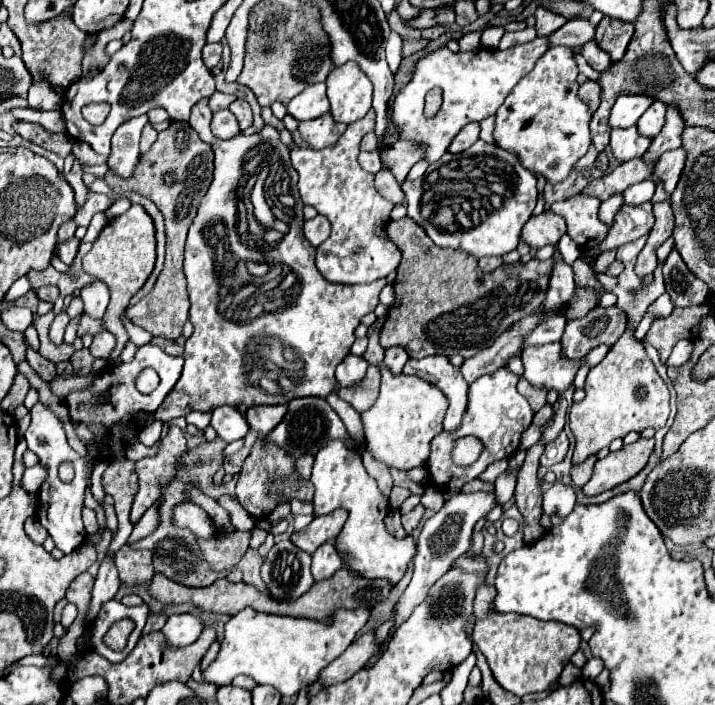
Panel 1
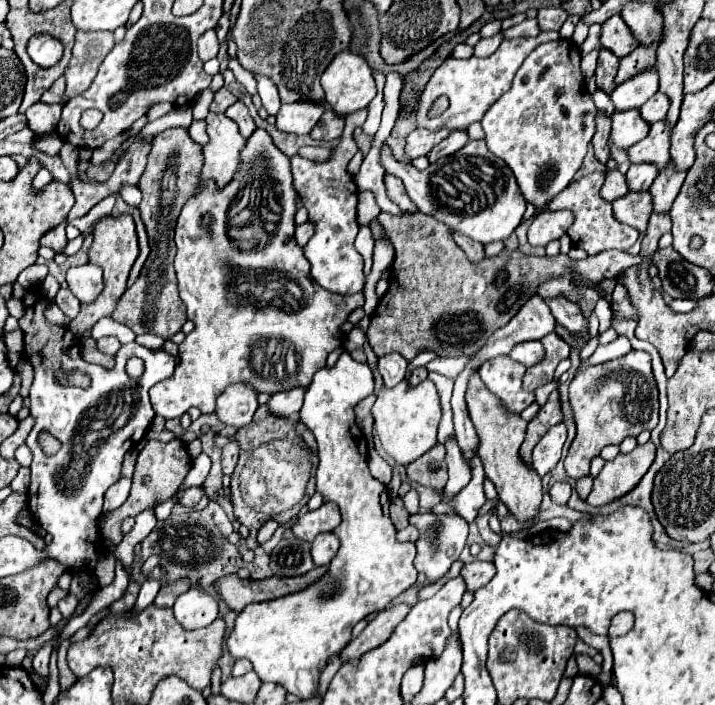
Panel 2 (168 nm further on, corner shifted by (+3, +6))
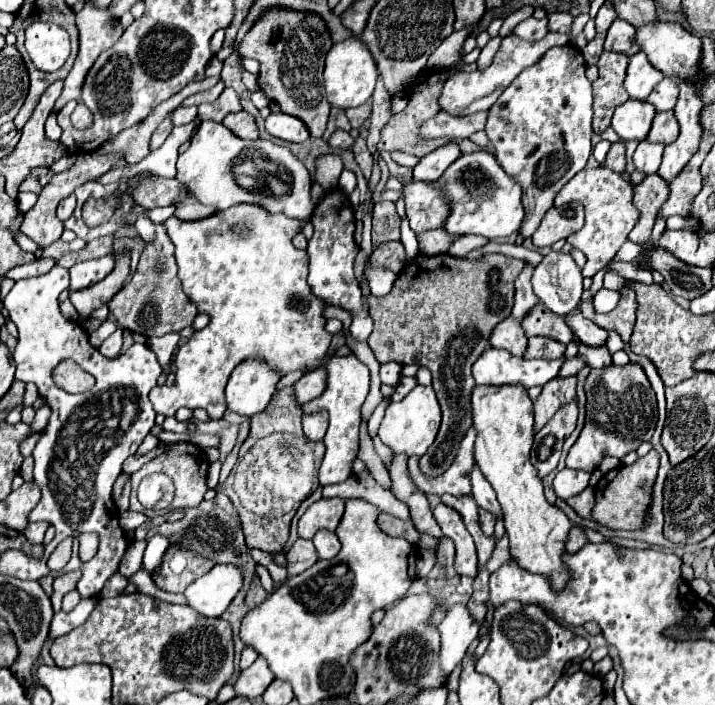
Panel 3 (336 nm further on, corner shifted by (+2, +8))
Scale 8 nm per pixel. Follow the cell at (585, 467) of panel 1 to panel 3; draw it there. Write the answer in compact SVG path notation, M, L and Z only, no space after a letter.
M586 487L580 495L576 497L570 497L566 503L584 519L592 519L592 507L594 507L594 489L592 487Z

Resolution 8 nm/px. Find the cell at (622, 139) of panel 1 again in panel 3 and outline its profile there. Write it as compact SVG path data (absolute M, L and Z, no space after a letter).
M628 99L624 105L618 105L612 117L612 127L622 139L642 141L646 139L656 109L648 101Z

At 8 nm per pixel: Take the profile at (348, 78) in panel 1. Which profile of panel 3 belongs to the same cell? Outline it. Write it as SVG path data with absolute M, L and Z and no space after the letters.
M348 37L340 43L334 43L332 49L326 55L326 69L324 69L324 83L326 83L326 95L332 107L348 109L348 107L358 107L366 103L372 97L374 85L378 79L376 63L368 47L364 47L362 39L358 37Z

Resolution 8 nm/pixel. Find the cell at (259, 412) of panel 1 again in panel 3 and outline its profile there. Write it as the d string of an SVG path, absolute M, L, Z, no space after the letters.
M318 367L308 371L294 387L296 387L296 397L300 399L300 403L308 403L316 397L320 397L326 389L326 369Z

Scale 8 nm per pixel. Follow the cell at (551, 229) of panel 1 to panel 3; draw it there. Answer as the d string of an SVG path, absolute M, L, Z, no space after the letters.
M572 201L562 207L552 207L544 215L540 227L532 235L532 243L540 247L550 247L560 239L568 239L572 233L584 227L584 205Z

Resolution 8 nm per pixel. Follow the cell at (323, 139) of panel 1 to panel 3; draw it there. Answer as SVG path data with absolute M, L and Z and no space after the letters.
M336 131L328 143L330 143L330 147L334 147L334 149L350 149L350 147L354 145L354 139L352 139L350 133L346 133L346 131Z

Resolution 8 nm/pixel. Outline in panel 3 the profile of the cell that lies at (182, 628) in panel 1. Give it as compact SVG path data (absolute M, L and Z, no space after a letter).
M216 565L212 571L196 579L184 595L188 605L206 617L220 617L244 583L242 569L238 565Z

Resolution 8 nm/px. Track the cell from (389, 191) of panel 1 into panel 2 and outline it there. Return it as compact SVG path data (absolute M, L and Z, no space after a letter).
M385 175L385 187L387 187L387 195L393 203L397 203L403 211L417 211L413 201L407 197L405 189L403 189L403 183L399 181L399 177L395 175Z

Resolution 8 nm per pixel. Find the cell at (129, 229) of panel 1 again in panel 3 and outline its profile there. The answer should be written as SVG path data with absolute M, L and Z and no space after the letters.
M128 253L116 255L116 267L108 277L104 277L100 283L92 287L86 287L84 291L70 291L68 299L76 307L80 317L88 317L94 309L98 309L100 305L106 305L112 299L112 295L116 295L116 291L120 291L124 279L130 273L128 265L130 265Z

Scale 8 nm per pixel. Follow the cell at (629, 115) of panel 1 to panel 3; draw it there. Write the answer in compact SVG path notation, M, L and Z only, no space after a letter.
M638 51L636 55L630 57L624 87L632 99L646 99L662 79L664 79L664 75L660 75L660 71L656 71L656 67L652 67L648 63L648 59L642 51Z

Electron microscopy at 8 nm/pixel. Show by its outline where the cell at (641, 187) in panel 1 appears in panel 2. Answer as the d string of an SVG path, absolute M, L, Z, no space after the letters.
M631 165L625 177L629 191L647 191L657 177L657 171L655 165Z

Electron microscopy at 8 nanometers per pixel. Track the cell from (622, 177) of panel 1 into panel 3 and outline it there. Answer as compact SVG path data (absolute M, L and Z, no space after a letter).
M658 111L652 123L652 129L648 133L648 141L652 143L672 143L678 137L678 121L674 117L674 111Z

